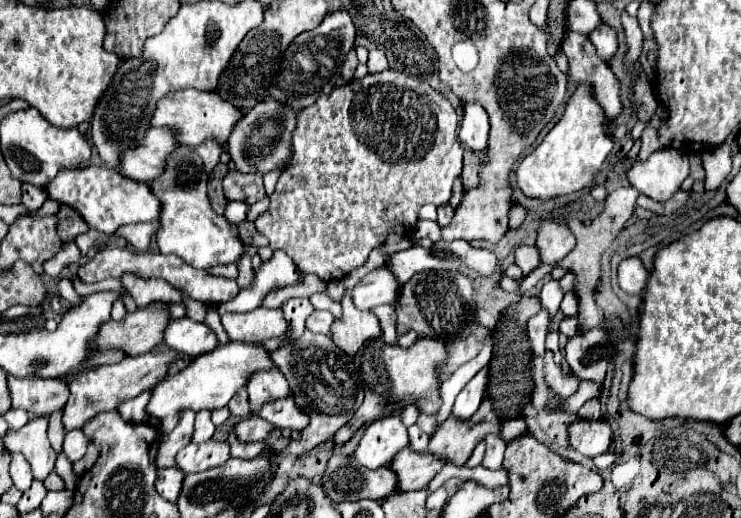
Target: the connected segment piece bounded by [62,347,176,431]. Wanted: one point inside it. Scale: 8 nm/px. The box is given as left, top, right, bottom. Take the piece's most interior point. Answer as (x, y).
(100, 389)

